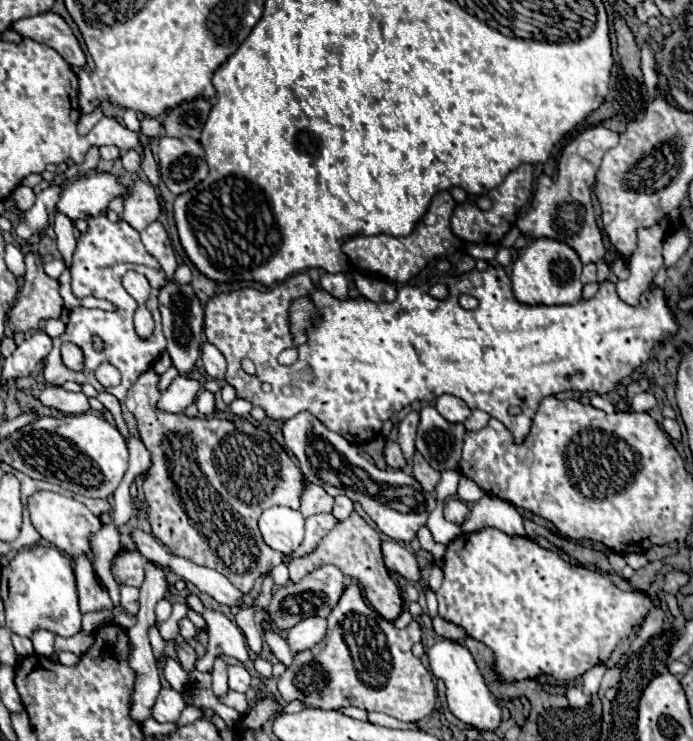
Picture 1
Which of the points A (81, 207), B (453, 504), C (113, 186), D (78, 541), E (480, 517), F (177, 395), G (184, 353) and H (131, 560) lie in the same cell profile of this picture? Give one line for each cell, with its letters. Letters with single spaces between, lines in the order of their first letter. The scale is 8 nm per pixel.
A C
B
D
E
F
G
H

